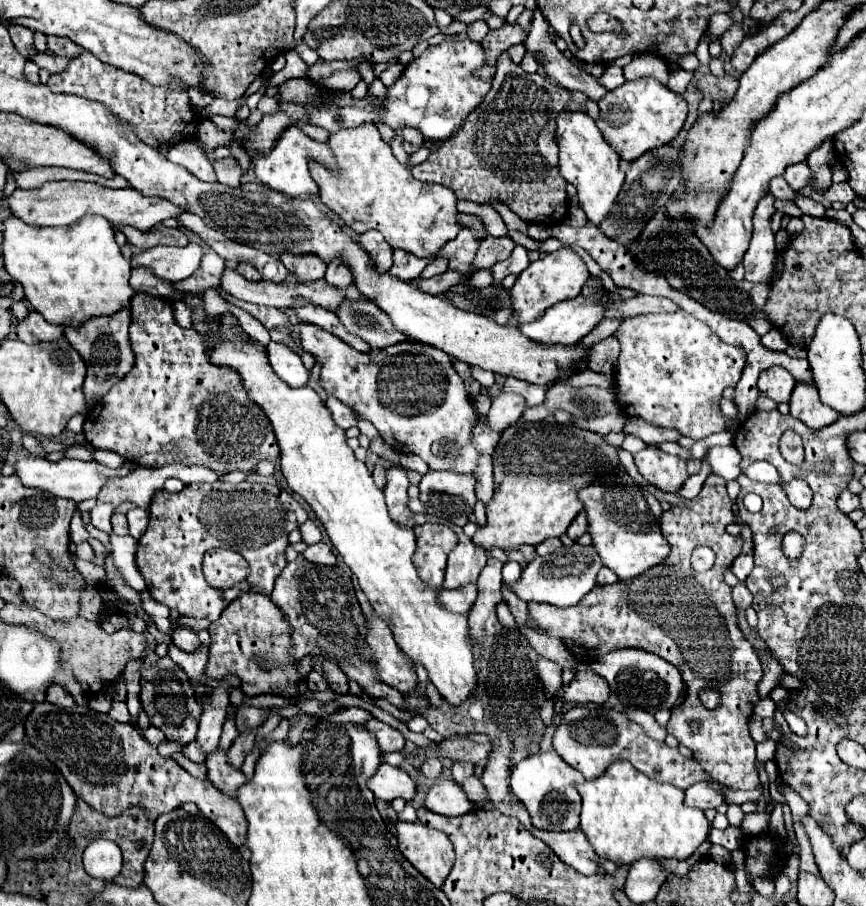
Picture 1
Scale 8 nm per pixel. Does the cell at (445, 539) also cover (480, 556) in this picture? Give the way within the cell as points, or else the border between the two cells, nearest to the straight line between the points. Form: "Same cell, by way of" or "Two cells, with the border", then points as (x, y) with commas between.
Two cells, with the border (443, 586), (449, 554), (456, 548), (457, 545), (457, 535), (456, 533), (454, 533), (454, 531)

